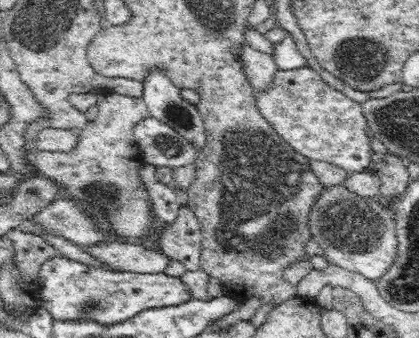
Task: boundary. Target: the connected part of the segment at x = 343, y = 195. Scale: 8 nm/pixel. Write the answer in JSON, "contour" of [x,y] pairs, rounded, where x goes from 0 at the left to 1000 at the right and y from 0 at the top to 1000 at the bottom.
{"contour":[[[819,547],[771,559],[737,636],[745,710],[761,719],[771,766],[876,825],[907,825],[936,781],[950,728],[940,642],[909,601],[905,586],[852,580]]]}

